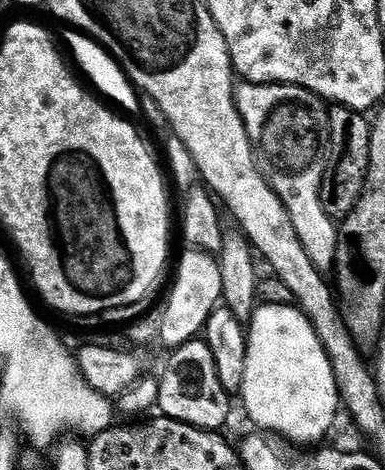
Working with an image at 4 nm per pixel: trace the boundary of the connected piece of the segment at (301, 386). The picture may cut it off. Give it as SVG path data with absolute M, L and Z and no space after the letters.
M266 303L258 306L253 312L253 318L248 321L247 338L247 365L239 394L245 402L245 411L249 414L250 421L257 426L254 428L272 433L282 440L290 439L293 443L319 442L332 429L333 422L337 419L337 407L339 411L342 401L337 393L337 382L331 369L331 361L309 318L296 305L288 307Z

